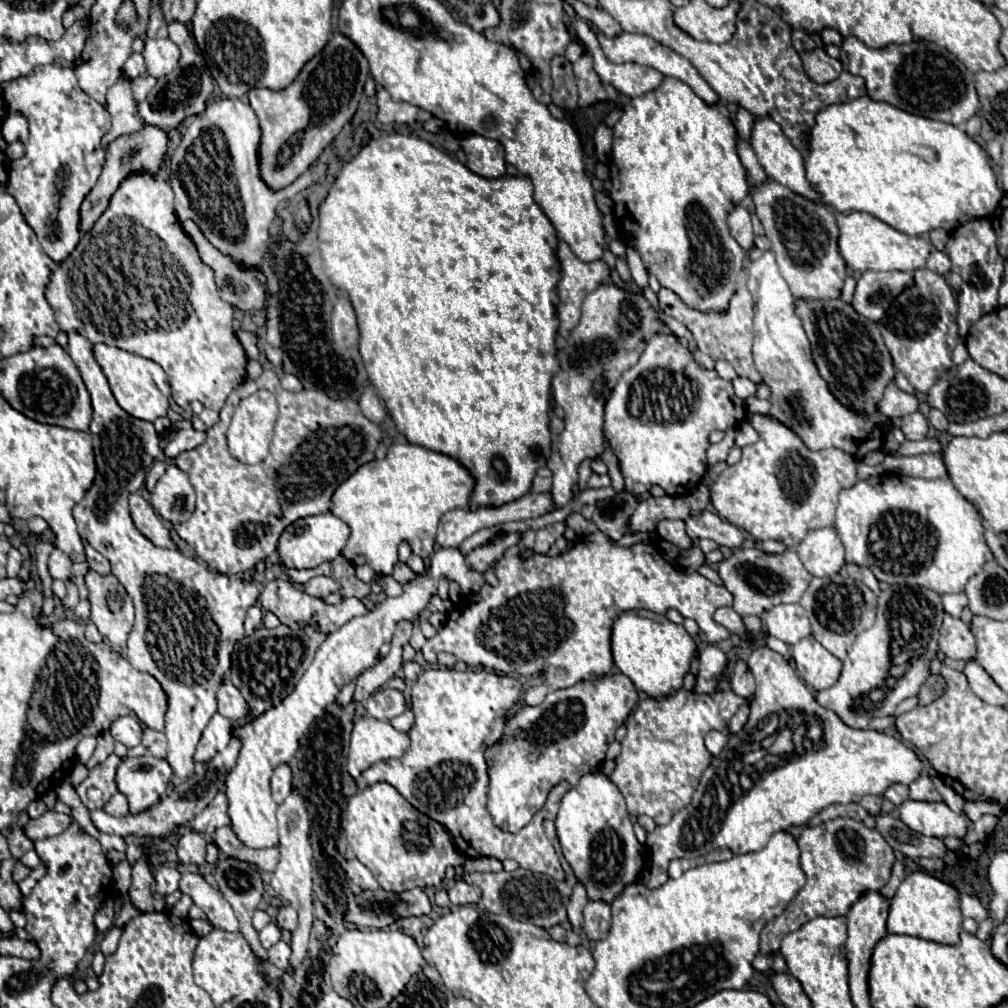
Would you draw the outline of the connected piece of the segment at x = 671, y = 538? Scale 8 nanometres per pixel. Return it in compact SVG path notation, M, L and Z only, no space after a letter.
M662 520L662 522L658 524L656 532L658 532L664 540L676 544L680 550L688 550L688 548L692 546L692 538L686 534L682 520Z

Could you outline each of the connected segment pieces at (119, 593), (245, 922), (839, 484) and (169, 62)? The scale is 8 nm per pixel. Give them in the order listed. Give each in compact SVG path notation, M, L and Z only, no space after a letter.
M88 570L84 576L88 588L88 600L92 610L92 622L98 632L116 646L126 646L128 632L134 626L134 606L132 598L126 600L126 590L116 576L100 576Z
M222 858L216 862L216 872L214 872L214 880L220 888L220 892L224 894L224 898L230 902L238 922L240 922L240 934L246 938L246 942L250 944L254 956L260 960L260 962L266 962L268 960L268 952L260 946L260 940L258 940L258 932L254 930L252 926L252 914L254 910L258 908L260 900L262 900L262 892L264 892L264 886L262 886L262 878L260 878L260 872L256 866L248 864L248 862L242 862L242 860L236 860L236 858Z
M750 414L750 424L760 434L760 440L752 446L744 446L740 462L736 462L734 466L728 466L718 476L718 480L708 486L712 504L722 518L744 528L756 540L760 542L778 540L786 544L788 548L794 548L810 530L818 530L818 528L834 524L838 492L858 482L858 476L856 476L858 462L854 456L838 448L828 448L828 450L818 450L818 452L808 450L804 442L790 428L786 428L774 418L766 418L762 414Z
M164 38L164 40L146 40L146 48L144 48L144 60L148 66L148 74L154 78L166 76L170 74L180 58L180 50L178 46Z

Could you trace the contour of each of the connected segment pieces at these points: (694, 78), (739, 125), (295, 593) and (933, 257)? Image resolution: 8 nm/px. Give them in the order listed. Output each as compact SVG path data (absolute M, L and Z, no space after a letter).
M592 26L592 30L596 32L596 36L598 36L600 44L602 44L602 50L604 50L604 54L606 54L606 58L610 62L636 62L636 64L642 64L642 66L650 66L650 68L662 72L664 76L672 76L672 78L682 80L684 84L688 84L694 90L694 94L698 98L702 98L706 104L718 104L718 94L706 84L706 80L698 74L698 70L686 58L682 58L680 54L676 54L674 50L662 46L660 42L656 42L656 40L644 36L644 34L628 34L628 32L622 32L616 38L606 38L596 26Z
M738 108L738 112L736 112L736 132L742 140L750 140L752 124L754 124L754 116L748 110Z
M272 580L272 582L268 582L266 588L264 588L264 592L260 594L258 602L260 602L260 606L264 610L276 614L278 620L284 626L288 626L288 628L298 630L298 628L304 628L308 624L313 624L325 634L336 631L341 626L344 626L346 622L350 622L352 618L368 612L368 608L364 606L364 602L358 600L358 598L342 598L342 601L338 604L328 604L324 600L308 596L304 590L298 590L292 582L286 582L286 580Z
M932 248L930 256L928 256L928 270L936 272L936 274L942 274L942 276L948 274L950 272L950 258L944 252Z

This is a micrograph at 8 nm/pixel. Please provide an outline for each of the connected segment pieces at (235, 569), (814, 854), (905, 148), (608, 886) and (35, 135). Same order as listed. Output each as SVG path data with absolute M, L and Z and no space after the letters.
M264 370L264 374L262 374L260 378L256 378L256 386L258 386L258 388L266 388L266 390L270 390L272 394L276 394L278 406L280 406L280 416L278 416L278 422L276 422L276 428L274 428L274 438L272 438L270 454L266 456L266 460L262 460L262 462L256 464L256 466L248 466L248 464L242 464L242 462L238 462L236 458L230 456L228 446L226 446L228 406L220 412L220 414L222 414L222 420L220 420L216 426L212 426L212 428L208 430L208 440L206 440L206 442L204 442L202 446L194 448L194 450L182 452L182 454L174 460L174 464L180 466L180 470L184 470L184 472L188 474L188 478L190 478L190 482L192 482L192 488L194 488L194 492L196 492L196 510L192 512L192 518L188 518L188 522L176 524L174 528L176 528L178 536L190 544L190 548L194 550L194 554L196 554L198 558L202 558L210 568L214 568L214 570L218 570L218 572L222 572L222 574L240 574L240 572L246 572L246 570L254 568L260 560L264 560L266 556L270 556L270 554L276 550L278 538L280 538L280 534L284 532L286 526L290 526L292 522L296 522L298 518L304 518L304 516L314 516L314 514L326 514L326 512L330 512L330 506L332 506L332 500L330 500L330 498L332 498L334 490L336 490L360 464L366 464L366 462L374 460L376 442L382 440L382 430L380 430L380 426L376 426L374 422L370 422L370 420L360 412L358 402L354 402L354 400L332 400L332 398L328 398L322 390L288 392L288 390L284 390L284 388L280 386L278 376L276 376L274 372L272 372L272 374L270 374L270 372L272 372L272 370Z
M834 818L814 828L804 828L798 846L802 850L800 866L806 874L804 888L796 894L796 898L788 904L786 914L780 914L768 922L760 934L760 952L770 954L776 952L784 934L798 930L804 922L816 916L846 916L850 906L864 894L864 892L878 892L888 880L890 870L894 864L894 852L888 842L878 834L878 840L870 838L868 834L856 832L856 828L864 828L862 822L852 818Z
M868 96L844 104L832 104L816 114L804 164L806 178L820 194L824 206L838 214L850 210L866 212L898 232L914 236L926 234L934 228L954 230L962 220L990 216L1002 200L1002 190L996 186L996 176L988 164L986 152L964 130L946 122L908 114L906 110Z
M584 774L580 784L566 792L560 802L556 830L562 854L572 866L578 882L584 884L588 900L612 904L626 886L638 880L644 862L642 844L634 836L624 796L604 774Z
M36 66L36 70L24 78L16 78L4 84L4 104L8 112L20 112L30 126L30 138L26 142L26 156L22 160L14 160L6 192L12 194L26 218L26 222L34 228L40 246L54 262L64 262L68 254L76 248L80 240L78 230L78 210L86 194L96 184L102 172L104 148L100 148L100 138L110 130L110 114L106 108L90 98L78 86L73 68L58 68L58 66Z

